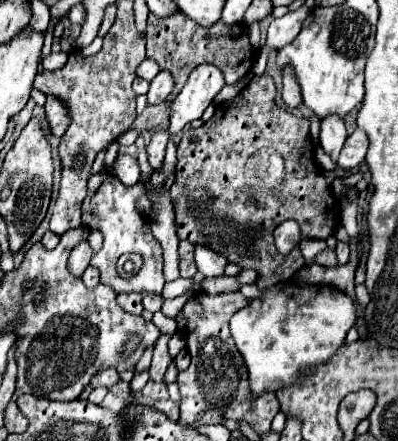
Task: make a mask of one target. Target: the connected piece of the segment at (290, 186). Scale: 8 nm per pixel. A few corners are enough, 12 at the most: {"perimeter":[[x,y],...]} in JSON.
{"perimeter":[[268,73],[178,145],[176,233],[292,279],[340,203]]}

